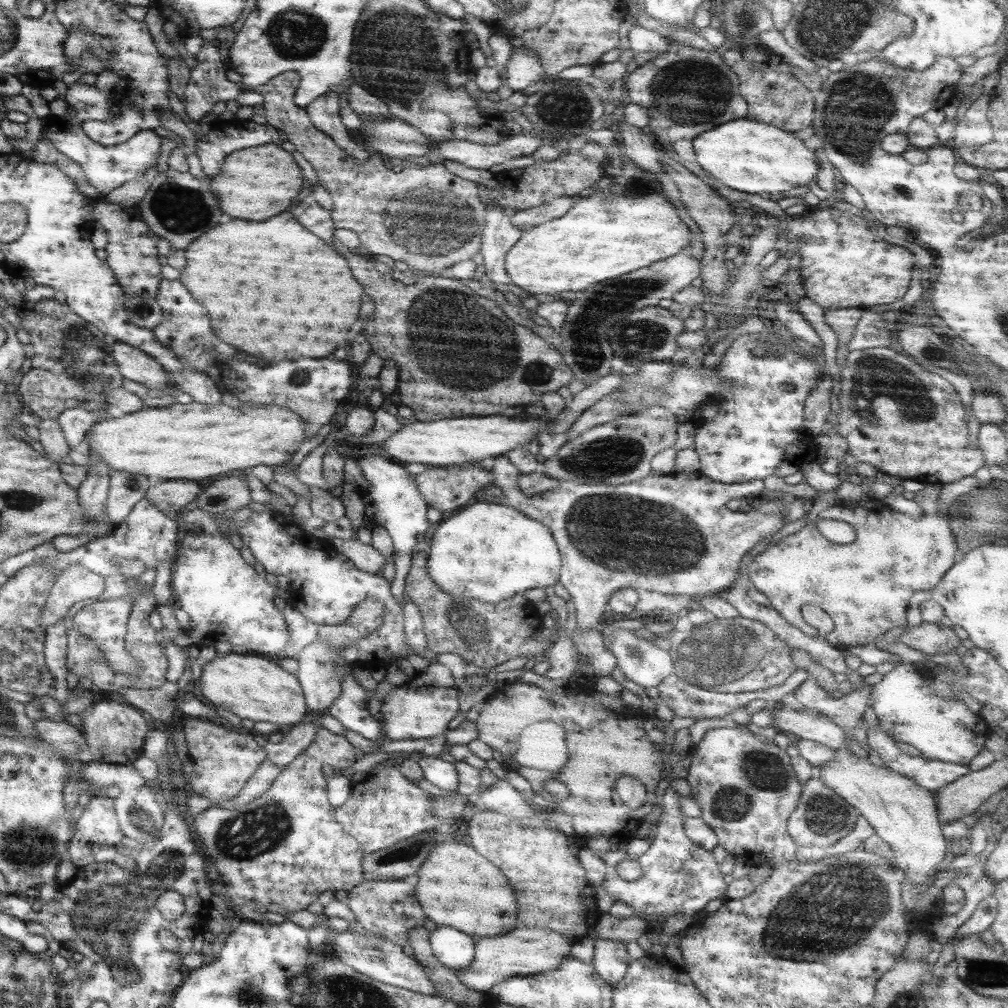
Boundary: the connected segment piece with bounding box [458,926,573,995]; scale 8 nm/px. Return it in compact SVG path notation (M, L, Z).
M517 926L506 934L477 938L474 940L473 960L459 973L458 981L469 990L485 995L489 987L506 978L555 969L562 960L569 958L572 944L544 927Z

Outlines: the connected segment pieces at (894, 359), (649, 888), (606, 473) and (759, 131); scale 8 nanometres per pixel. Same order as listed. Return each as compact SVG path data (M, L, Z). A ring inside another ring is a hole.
M877 347L848 352L840 382L838 400L841 412L837 412L837 424L833 428L843 436L846 450L856 462L870 464L877 471L900 480L916 480L931 485L973 476L977 468L984 470L984 456L981 456L976 442L973 446L968 443L964 407L949 381L924 370L920 364L898 351Z
M670 785L664 790L661 796L661 813L657 823L652 827L654 834L651 835L649 848L637 857L640 878L637 880L622 880L613 873L607 872L606 878L601 884L602 890L609 894L613 901L621 902L632 909L635 916L660 915L664 918L675 914L693 916L705 907L705 904L713 898L721 897L726 890L724 877L719 873L719 863L715 861L711 851L701 849L695 845L683 832L683 813L679 812L679 793Z
M653 404L634 415L621 415L606 424L589 428L580 436L566 441L551 458L538 465L538 471L546 478L559 482L565 474L575 474L583 485L637 481L650 474L651 458L675 443L677 427L675 416Z
M730 120L698 134L691 144L695 162L731 190L747 194L784 194L793 186L806 186L818 176L819 160L813 147L807 147L791 132L760 121Z

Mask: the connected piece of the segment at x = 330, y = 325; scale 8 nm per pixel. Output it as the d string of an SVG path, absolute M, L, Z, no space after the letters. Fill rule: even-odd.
M280 212L277 216L271 216L265 222L247 222L247 220L229 220L223 226L213 226L211 230L203 232L199 238L195 238L187 248L185 248L184 257L185 268L179 271L179 282L187 288L187 292L197 300L197 304L201 304L207 310L209 316L209 324L215 332L215 336L249 354L255 356L259 360L267 360L267 362L279 362L279 360L297 360L297 358L323 358L327 354L331 354L335 348L345 344L345 334L349 330L349 326L357 320L357 310L361 304L361 294L363 288L361 284L357 284L357 280L351 276L347 262L343 256L339 256L329 244L325 244L323 240L319 240L317 236L313 236L311 232L307 232L301 224L297 224L287 212Z

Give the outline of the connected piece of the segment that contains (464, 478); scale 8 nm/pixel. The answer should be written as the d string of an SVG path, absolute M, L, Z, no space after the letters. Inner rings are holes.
M467 462L428 468L414 476L414 484L427 506L441 514L451 514L467 502L477 490L490 484L487 468Z

